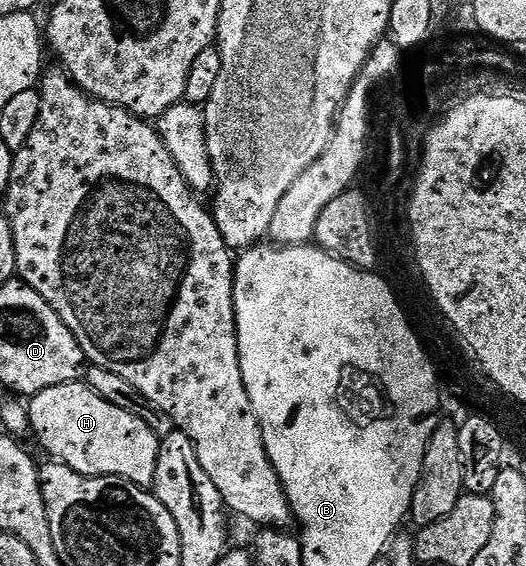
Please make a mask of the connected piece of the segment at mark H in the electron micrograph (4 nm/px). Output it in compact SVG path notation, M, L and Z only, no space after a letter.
M86 382L53 385L53 389L41 389L41 393L30 396L27 403L27 416L31 422L30 434L48 451L52 460L66 465L82 475L100 475L101 477L121 477L147 489L155 482L157 457L159 456L160 436L155 434L141 417L133 417L133 413L125 413L125 409L117 409L117 405L109 405L105 397L87 386Z

